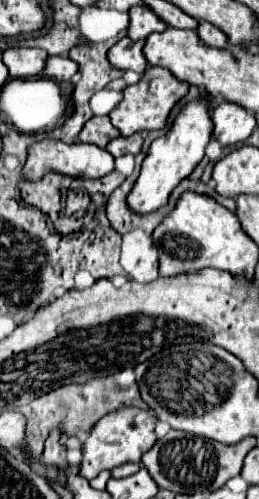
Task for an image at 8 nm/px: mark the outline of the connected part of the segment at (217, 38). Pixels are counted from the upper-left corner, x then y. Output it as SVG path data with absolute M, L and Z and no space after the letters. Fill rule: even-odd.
M199 21L199 27L197 27L197 35L201 35L201 41L209 47L229 47L229 41L225 37L225 33L221 29L217 29L215 25L211 23L201 23Z

